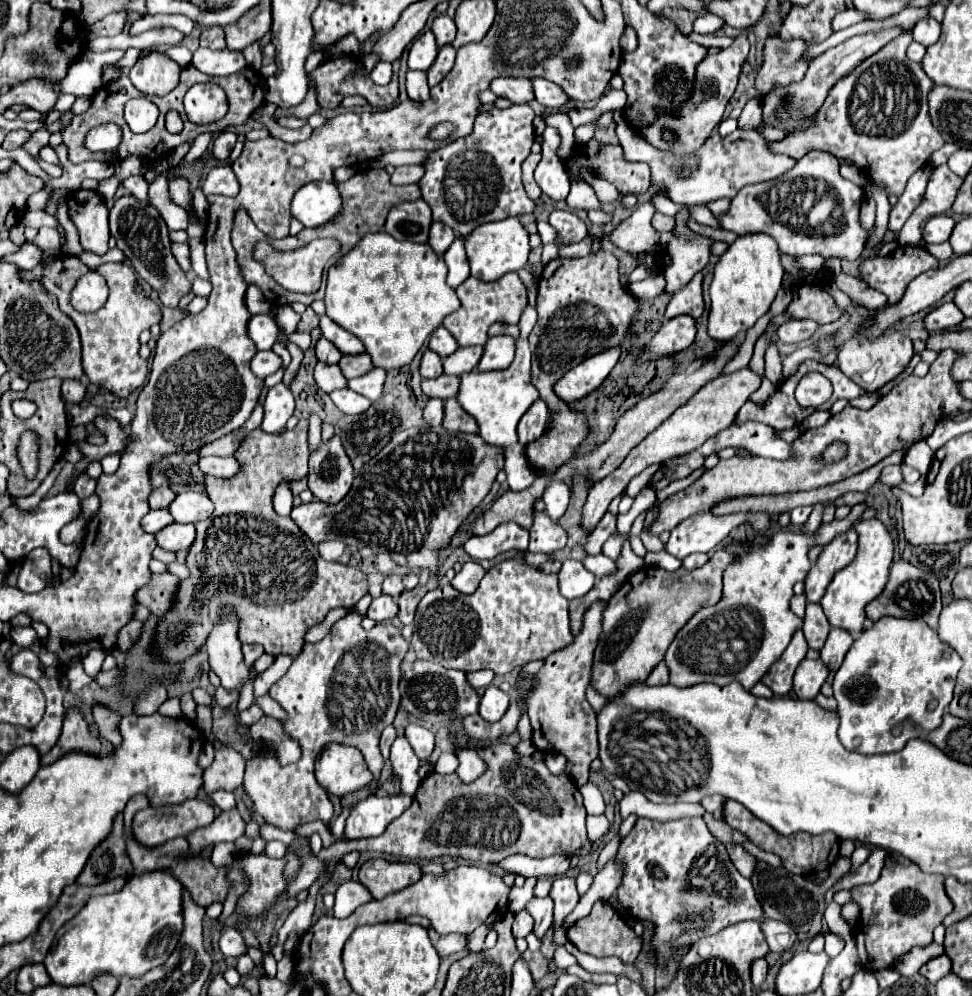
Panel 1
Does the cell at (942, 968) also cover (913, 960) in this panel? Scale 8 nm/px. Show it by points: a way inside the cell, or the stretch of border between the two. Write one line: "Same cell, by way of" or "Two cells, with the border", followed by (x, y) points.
Two cells, with the border (919, 973), (921, 966), (923, 966), (925, 962), (928, 962), (929, 960), (936, 958), (937, 956), (941, 956), (941, 954), (944, 953)

